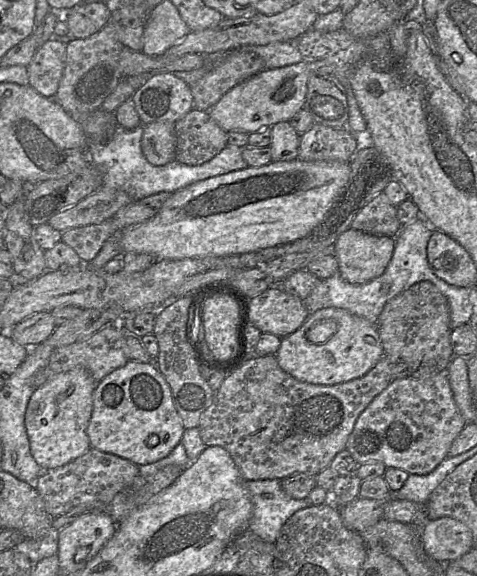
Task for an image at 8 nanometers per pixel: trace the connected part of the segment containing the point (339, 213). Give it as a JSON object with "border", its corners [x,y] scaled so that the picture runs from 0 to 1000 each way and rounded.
{"border":[[[776,233],[774,255],[748,260],[744,264],[734,280],[734,293],[734,304],[725,321],[702,344],[677,380],[646,408],[614,420],[595,422],[547,434],[537,434],[503,443],[468,444],[472,450],[472,464],[484,464],[495,469],[512,469],[520,465],[532,465],[574,448],[612,439],[694,436],[696,427],[709,411],[736,392],[736,387],[751,368],[788,339],[801,335],[816,316],[826,311],[822,293],[813,280],[780,252]]]}

